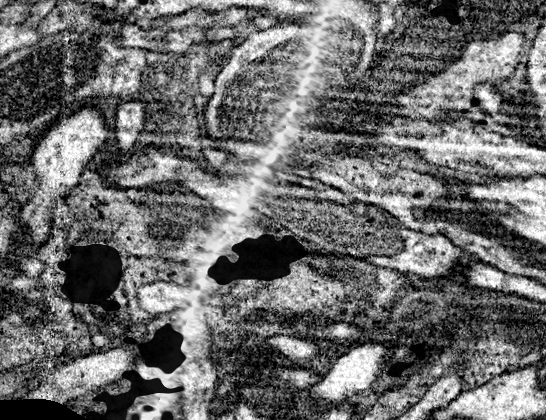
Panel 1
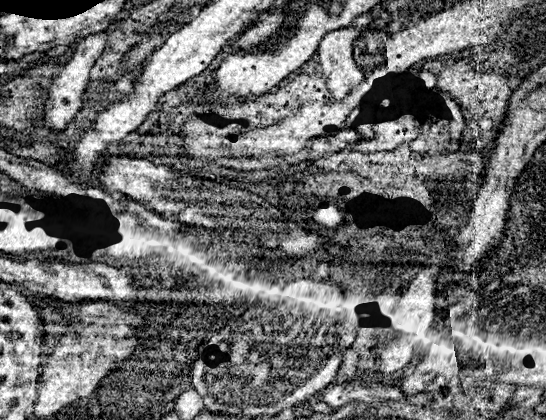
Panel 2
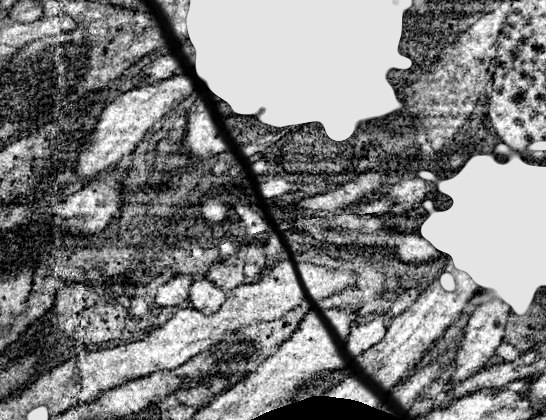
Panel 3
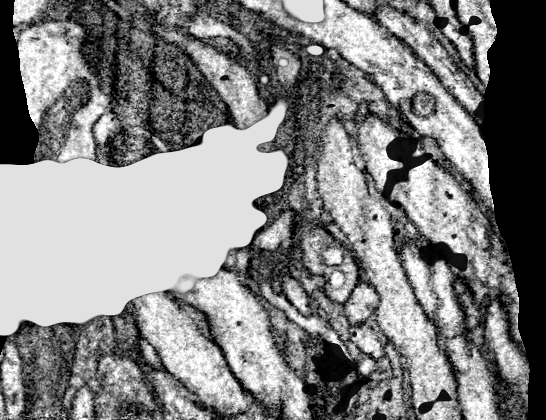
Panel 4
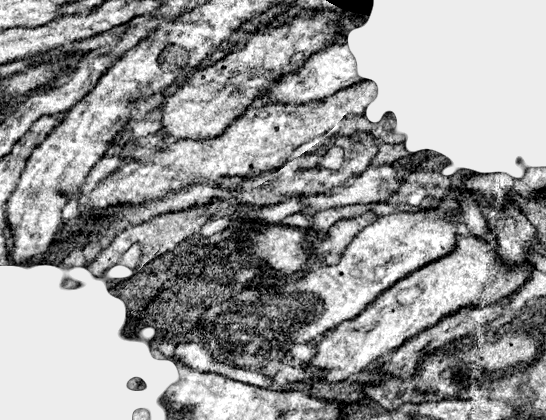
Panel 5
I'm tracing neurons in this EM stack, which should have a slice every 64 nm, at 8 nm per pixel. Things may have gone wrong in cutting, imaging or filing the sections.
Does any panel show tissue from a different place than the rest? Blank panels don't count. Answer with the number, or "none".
none

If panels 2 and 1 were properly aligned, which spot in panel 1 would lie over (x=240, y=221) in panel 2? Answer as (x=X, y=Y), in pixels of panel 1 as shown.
(x=306, y=202)

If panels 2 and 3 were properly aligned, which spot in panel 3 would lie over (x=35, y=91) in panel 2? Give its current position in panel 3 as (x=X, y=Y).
(x=514, y=338)

